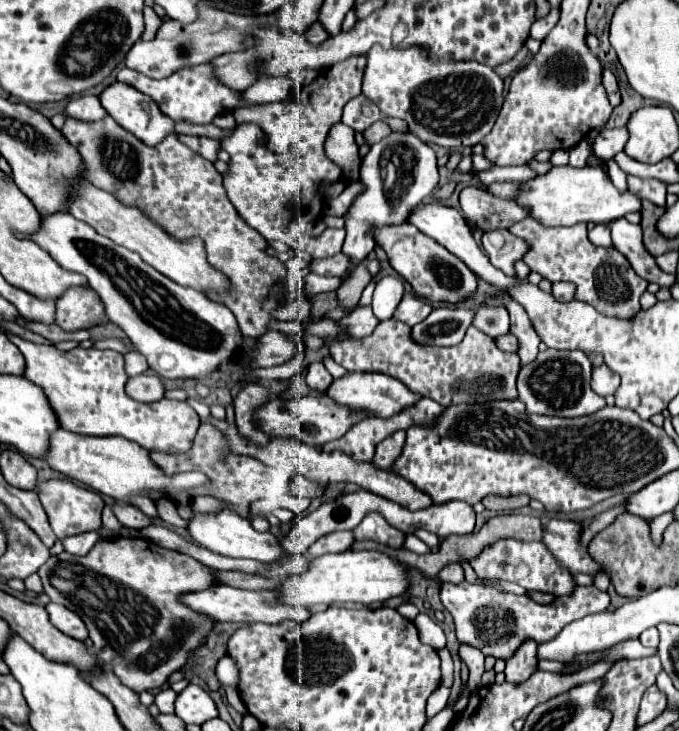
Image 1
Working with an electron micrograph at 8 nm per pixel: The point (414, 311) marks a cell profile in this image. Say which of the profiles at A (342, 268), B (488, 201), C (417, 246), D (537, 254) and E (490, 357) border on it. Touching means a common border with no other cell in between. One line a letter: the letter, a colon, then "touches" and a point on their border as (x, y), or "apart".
A: apart
B: apart
C: touches (421, 297)
D: apart
E: touches (400, 322)

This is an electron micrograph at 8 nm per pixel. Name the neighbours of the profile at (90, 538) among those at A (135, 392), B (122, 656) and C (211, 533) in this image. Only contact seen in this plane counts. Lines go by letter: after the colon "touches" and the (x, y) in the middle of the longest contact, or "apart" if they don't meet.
A: apart
B: touches (79, 554)
C: apart

